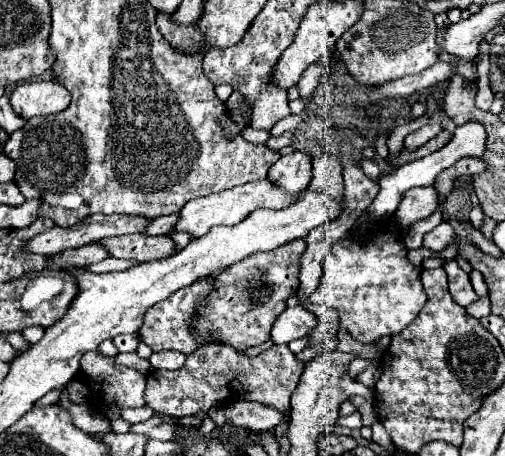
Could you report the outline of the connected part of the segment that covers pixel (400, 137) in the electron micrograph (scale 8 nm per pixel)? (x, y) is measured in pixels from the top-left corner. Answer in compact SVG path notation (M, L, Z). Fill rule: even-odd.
M421 116L418 119L410 120L402 125L399 125L392 130L387 140L387 146L389 149L389 155L387 158L388 163L392 162L404 147L405 137L408 134L422 128L427 124L427 121L428 116Z

